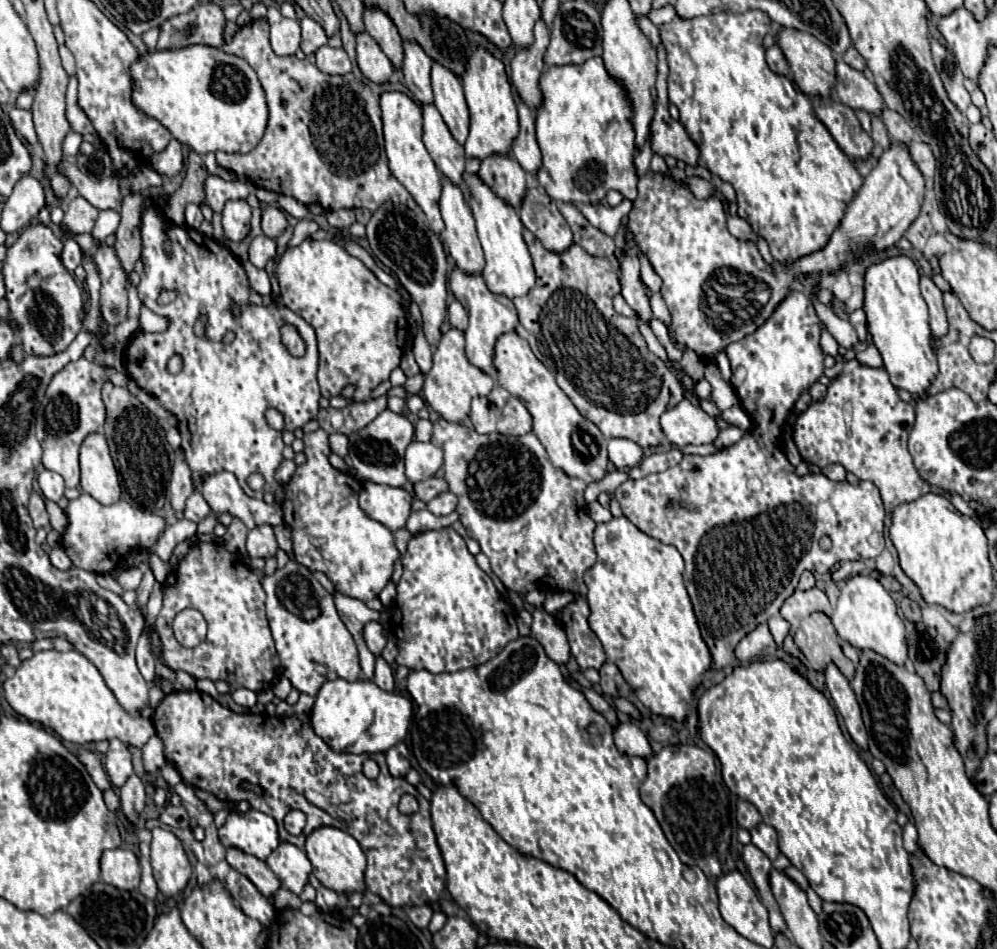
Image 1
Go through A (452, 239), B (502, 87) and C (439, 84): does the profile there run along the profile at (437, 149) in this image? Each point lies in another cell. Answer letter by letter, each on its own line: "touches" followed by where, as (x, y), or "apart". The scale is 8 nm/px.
A: touches (450, 181)
B: touches (463, 150)
C: touches (445, 124)

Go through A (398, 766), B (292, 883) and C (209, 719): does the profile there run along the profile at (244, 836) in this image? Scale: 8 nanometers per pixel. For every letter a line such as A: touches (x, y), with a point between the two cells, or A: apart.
A: apart
B: touches (272, 851)
C: touches (272, 818)

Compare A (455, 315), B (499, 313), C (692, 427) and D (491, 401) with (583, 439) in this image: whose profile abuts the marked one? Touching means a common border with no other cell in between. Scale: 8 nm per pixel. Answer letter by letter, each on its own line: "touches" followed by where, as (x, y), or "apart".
A: apart
B: touches (494, 347)
C: apart
D: touches (518, 400)

